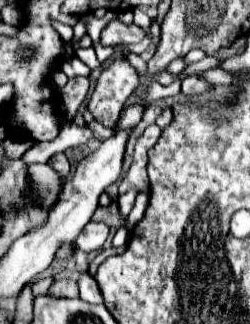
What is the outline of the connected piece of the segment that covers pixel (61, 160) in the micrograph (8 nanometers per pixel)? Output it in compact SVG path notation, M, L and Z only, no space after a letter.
M64 152L56 153L50 158L48 164L50 164L50 166L54 166L54 170L56 170L62 178L66 178L66 176L68 176L70 164L68 164L68 158L66 158L66 154L64 154Z

